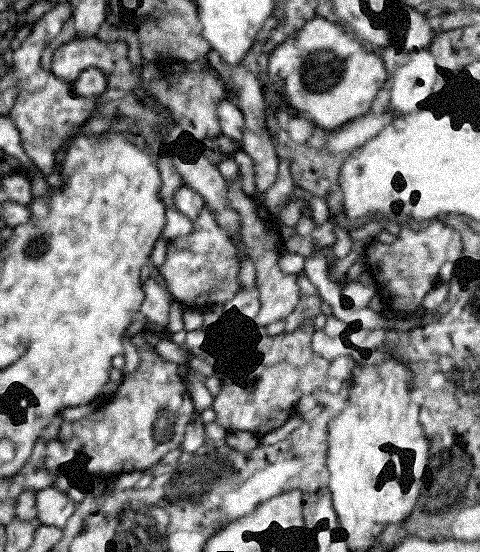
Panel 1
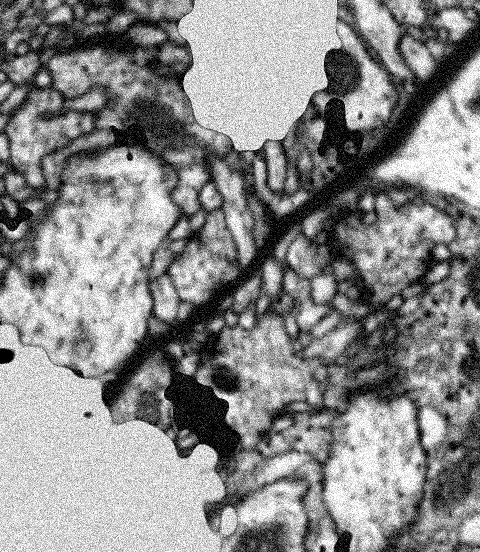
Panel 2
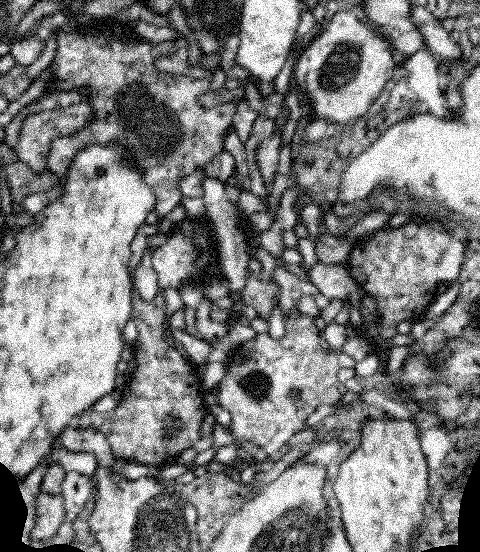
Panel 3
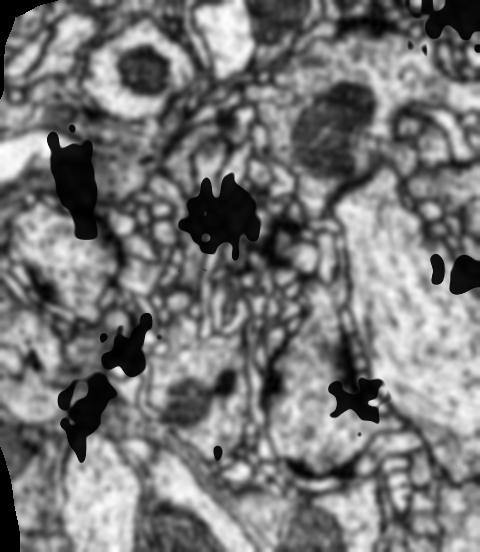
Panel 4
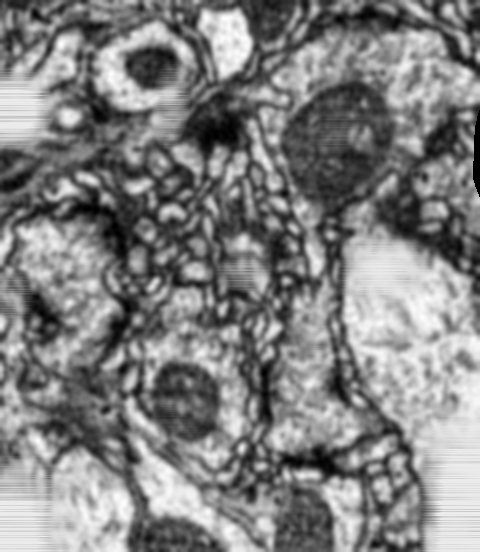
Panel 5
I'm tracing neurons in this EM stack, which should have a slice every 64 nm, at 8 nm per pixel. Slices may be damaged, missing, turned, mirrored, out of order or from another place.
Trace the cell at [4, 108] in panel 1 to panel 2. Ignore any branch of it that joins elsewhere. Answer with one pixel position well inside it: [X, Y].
[18, 96]

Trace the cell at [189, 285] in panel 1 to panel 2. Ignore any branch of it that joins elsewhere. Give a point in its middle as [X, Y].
[209, 267]

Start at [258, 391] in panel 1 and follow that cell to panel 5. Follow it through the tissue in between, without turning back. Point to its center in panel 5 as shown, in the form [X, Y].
[197, 378]

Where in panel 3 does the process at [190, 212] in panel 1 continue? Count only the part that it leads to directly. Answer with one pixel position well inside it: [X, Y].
[190, 186]

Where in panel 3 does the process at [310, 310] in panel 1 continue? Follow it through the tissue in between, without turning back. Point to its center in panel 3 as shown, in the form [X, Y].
[291, 285]

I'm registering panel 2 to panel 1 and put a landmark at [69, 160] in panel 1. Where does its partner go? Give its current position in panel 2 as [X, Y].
[60, 171]

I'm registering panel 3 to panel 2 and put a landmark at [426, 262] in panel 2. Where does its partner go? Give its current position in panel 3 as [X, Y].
[428, 296]

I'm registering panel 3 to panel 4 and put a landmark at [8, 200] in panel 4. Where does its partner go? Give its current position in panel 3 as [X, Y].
[458, 206]

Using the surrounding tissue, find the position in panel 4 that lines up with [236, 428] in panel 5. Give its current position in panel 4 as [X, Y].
[235, 425]

